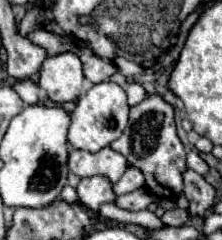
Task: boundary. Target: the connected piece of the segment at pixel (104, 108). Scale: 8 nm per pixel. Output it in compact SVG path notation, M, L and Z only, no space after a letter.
M101 81L79 97L79 101L71 113L69 143L77 149L97 153L99 149L111 145L115 139L121 137L121 133L127 125L127 119L129 119L129 105L127 105L127 95L125 95L123 87L119 87L113 81Z

